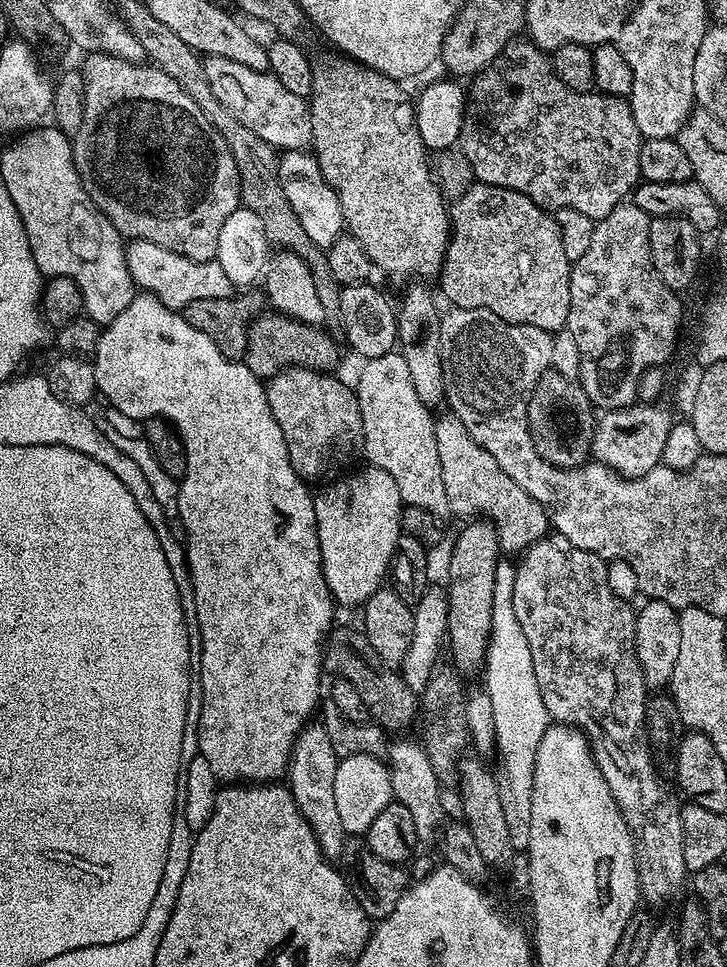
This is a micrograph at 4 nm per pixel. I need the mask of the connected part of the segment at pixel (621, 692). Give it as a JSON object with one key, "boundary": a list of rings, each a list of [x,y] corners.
{"boundary":[[[549,534],[541,540],[535,540],[529,548],[525,548],[516,564],[514,574],[514,614],[518,617],[518,626],[522,626],[522,634],[526,634],[526,642],[530,646],[530,658],[534,658],[534,678],[538,678],[538,690],[542,694],[542,702],[546,702],[546,710],[553,721],[566,724],[569,728],[576,728],[587,738],[592,747],[592,759],[596,761],[598,770],[602,770],[602,778],[606,778],[606,786],[610,786],[610,794],[614,794],[614,802],[618,802],[618,810],[622,810],[622,818],[626,826],[632,832],[632,839],[636,842],[636,869],[640,875],[640,894],[645,901],[652,904],[660,904],[671,896],[680,892],[680,887],[685,887],[686,877],[689,875],[686,866],[686,850],[684,849],[684,835],[682,834],[682,800],[674,791],[673,785],[660,777],[656,769],[654,749],[648,738],[648,728],[644,725],[644,706],[648,702],[649,693],[646,691],[642,666],[636,657],[636,612],[633,611],[629,601],[618,598],[610,590],[607,577],[608,564],[600,556],[590,554],[578,546],[574,546],[567,538],[559,534]]]}

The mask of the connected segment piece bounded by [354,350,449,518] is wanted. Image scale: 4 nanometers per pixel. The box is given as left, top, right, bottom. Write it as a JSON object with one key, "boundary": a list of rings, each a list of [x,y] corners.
{"boundary":[[[393,350],[373,360],[364,360],[362,366],[354,391],[362,414],[363,459],[394,478],[405,505],[422,506],[422,510],[447,517],[446,486],[442,486],[442,462],[438,462],[438,438],[434,438],[436,422],[433,413],[428,413],[429,405],[418,398],[414,382],[410,382],[406,358]]]}

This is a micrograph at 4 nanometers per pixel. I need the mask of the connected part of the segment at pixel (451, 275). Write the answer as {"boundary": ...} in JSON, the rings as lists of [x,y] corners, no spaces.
{"boundary":[[[474,182],[462,198],[451,201],[450,204],[450,235],[448,238],[448,249],[444,254],[444,262],[440,266],[438,279],[440,279],[439,295],[449,301],[453,308],[485,308],[498,318],[502,318],[511,324],[525,324],[526,326],[538,326],[538,330],[546,330],[550,333],[557,333],[568,327],[568,315],[570,314],[570,274],[572,273],[573,261],[566,258],[566,253],[562,247],[562,234],[558,234],[556,217],[551,211],[539,208],[530,198],[518,194],[509,188],[502,186],[490,186]]]}

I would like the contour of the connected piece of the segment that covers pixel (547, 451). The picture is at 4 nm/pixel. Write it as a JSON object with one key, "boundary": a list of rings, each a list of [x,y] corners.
{"boundary":[[[549,370],[538,378],[528,403],[528,429],[534,450],[555,468],[580,468],[592,456],[592,439],[596,433],[597,413],[588,395],[576,380]]]}

